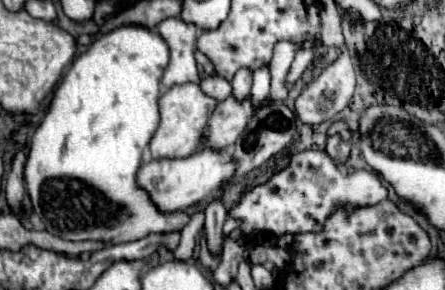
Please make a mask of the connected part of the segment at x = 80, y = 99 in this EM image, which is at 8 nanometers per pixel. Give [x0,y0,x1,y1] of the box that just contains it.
[24,24,190,244]

